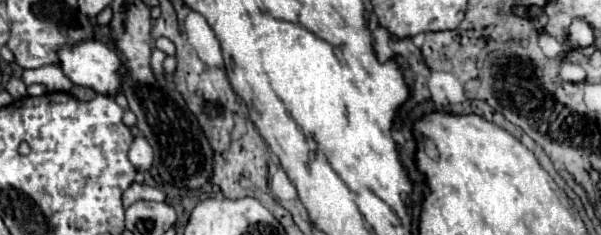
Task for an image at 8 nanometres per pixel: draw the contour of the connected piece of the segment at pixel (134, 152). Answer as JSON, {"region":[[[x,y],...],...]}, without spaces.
{"region":[[[138,135],[138,137],[132,141],[130,151],[128,151],[128,159],[130,159],[130,163],[132,163],[138,171],[142,171],[142,173],[152,167],[152,147],[150,147],[150,143],[148,143],[142,135]]]}

